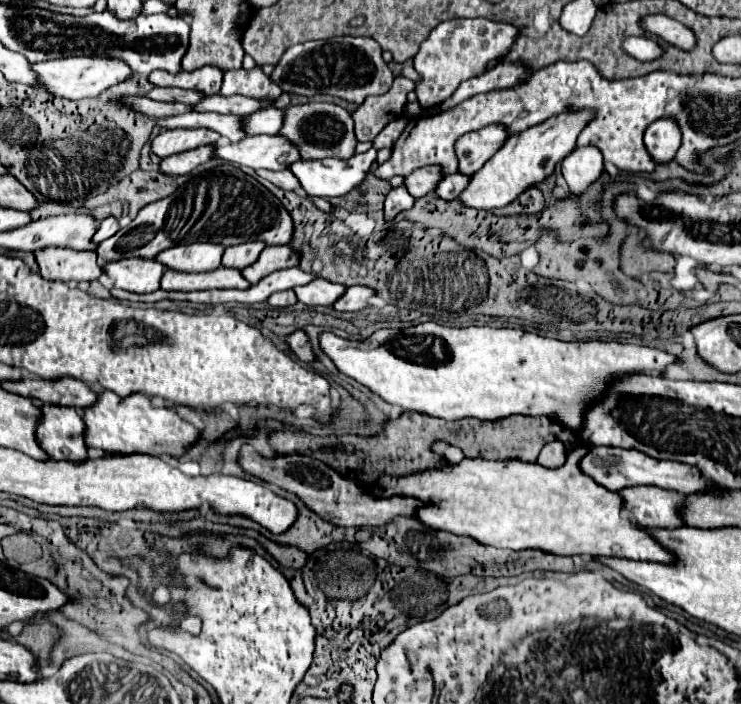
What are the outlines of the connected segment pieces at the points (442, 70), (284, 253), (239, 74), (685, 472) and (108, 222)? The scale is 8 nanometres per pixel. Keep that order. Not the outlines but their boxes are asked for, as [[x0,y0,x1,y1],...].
[[414,19,515,109],[241,245,299,283],[221,65,281,99],[579,447,715,493],[93,217,119,243]]

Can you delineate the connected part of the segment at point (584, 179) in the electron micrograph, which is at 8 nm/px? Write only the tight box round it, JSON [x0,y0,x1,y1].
[561,147,603,193]

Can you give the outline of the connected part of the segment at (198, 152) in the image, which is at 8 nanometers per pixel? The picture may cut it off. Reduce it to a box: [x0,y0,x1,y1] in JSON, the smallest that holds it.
[159,145,215,175]

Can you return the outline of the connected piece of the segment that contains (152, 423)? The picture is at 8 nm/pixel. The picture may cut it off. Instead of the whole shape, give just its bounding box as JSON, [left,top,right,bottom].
[83,391,199,455]

